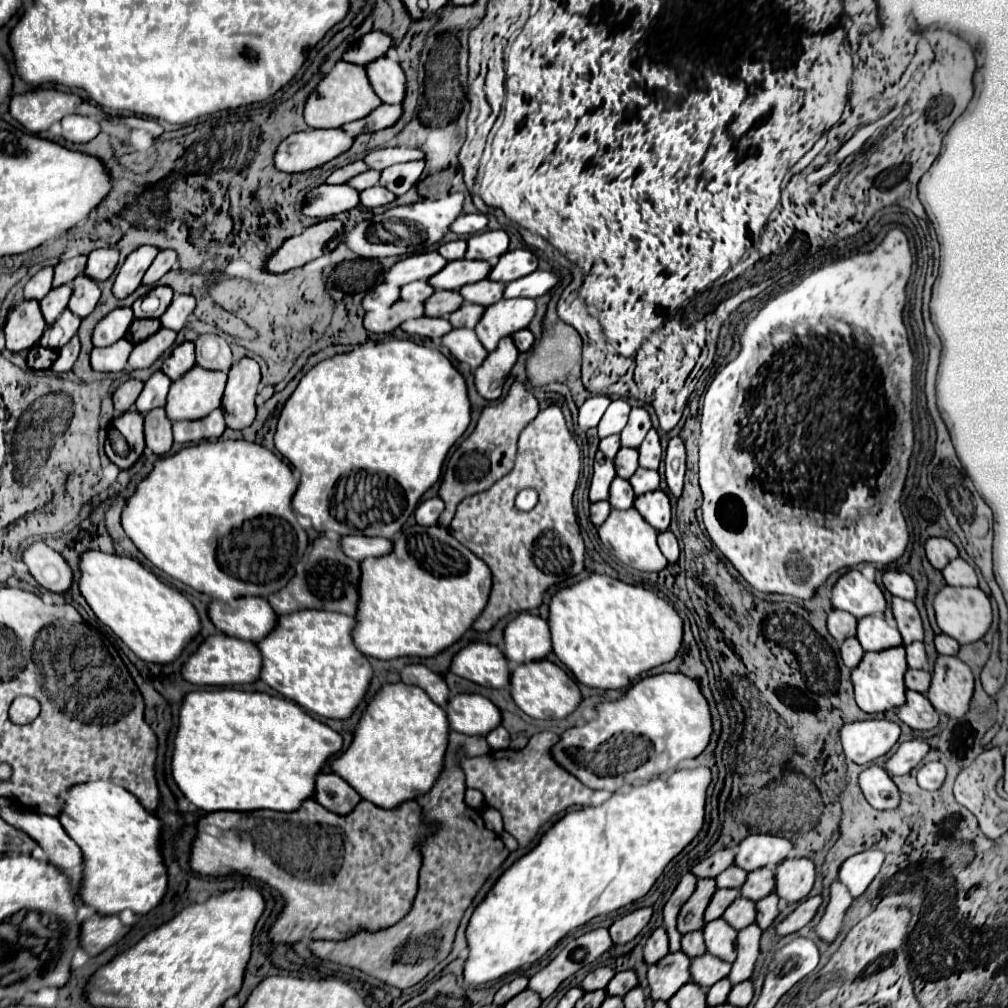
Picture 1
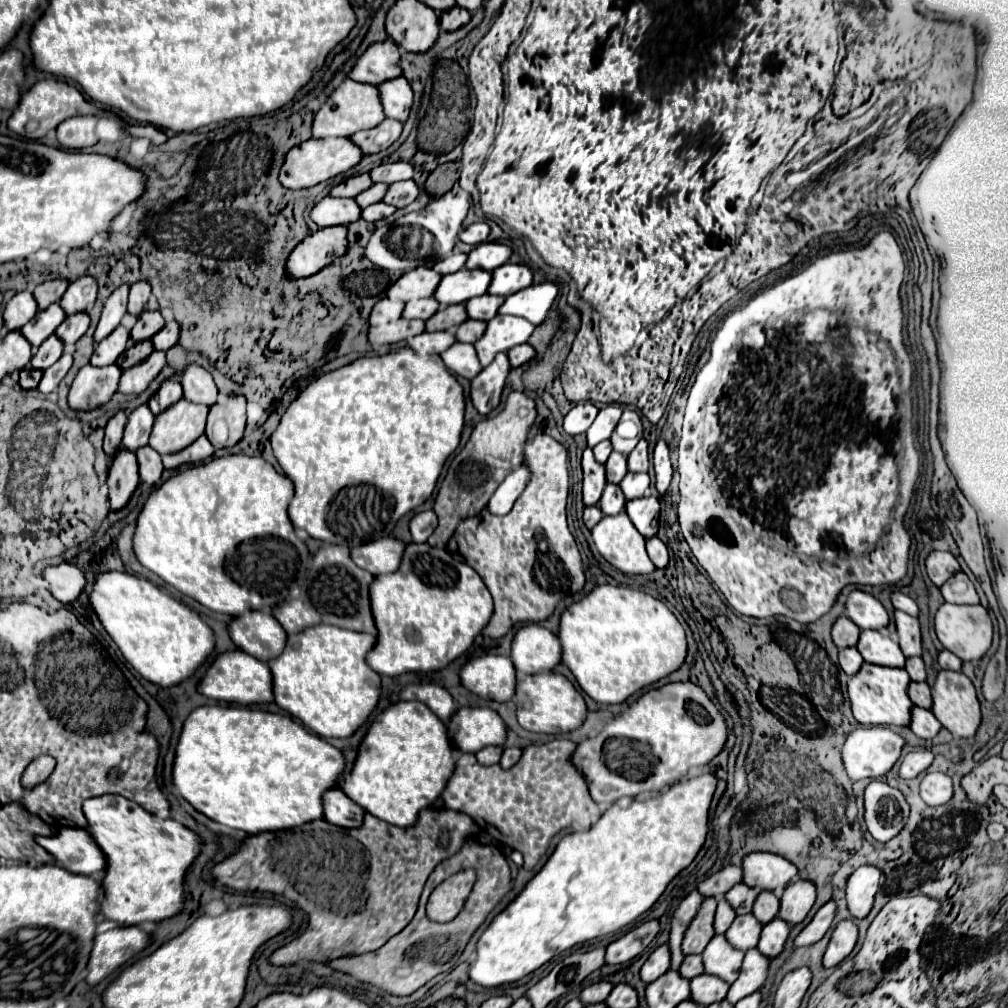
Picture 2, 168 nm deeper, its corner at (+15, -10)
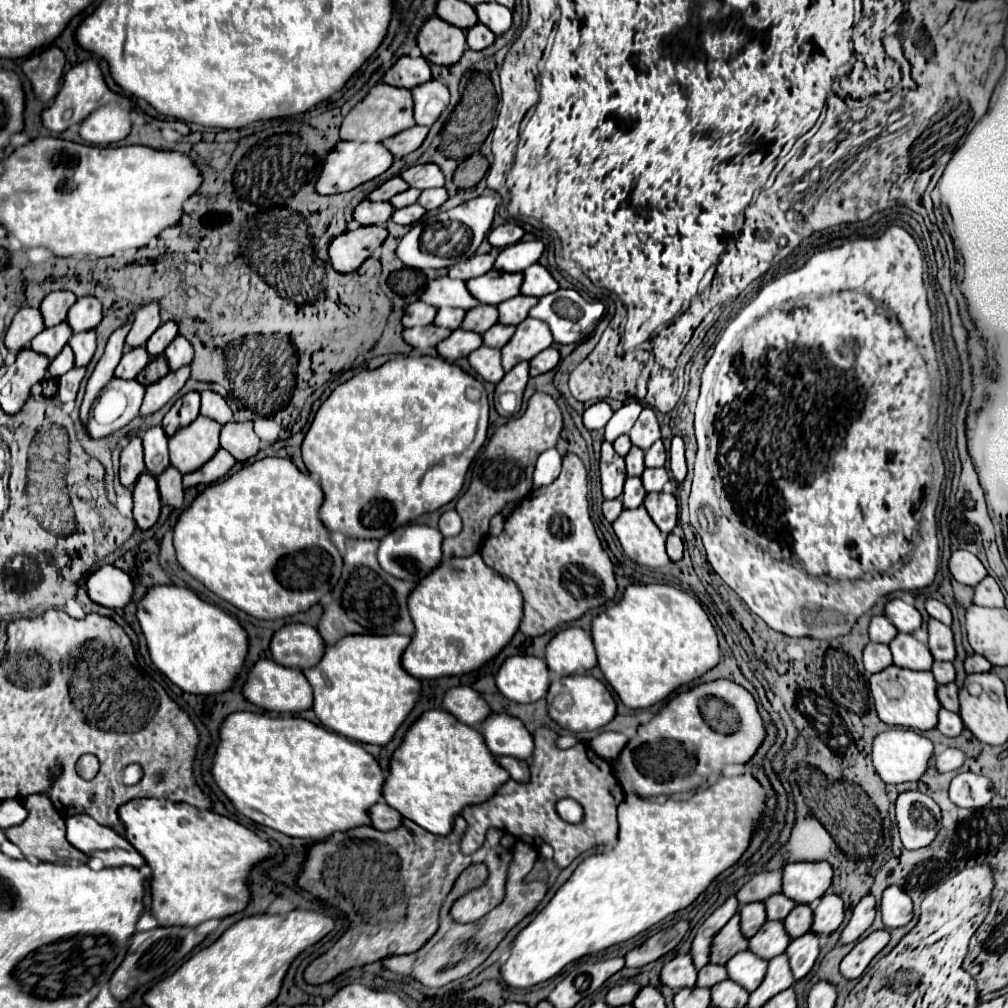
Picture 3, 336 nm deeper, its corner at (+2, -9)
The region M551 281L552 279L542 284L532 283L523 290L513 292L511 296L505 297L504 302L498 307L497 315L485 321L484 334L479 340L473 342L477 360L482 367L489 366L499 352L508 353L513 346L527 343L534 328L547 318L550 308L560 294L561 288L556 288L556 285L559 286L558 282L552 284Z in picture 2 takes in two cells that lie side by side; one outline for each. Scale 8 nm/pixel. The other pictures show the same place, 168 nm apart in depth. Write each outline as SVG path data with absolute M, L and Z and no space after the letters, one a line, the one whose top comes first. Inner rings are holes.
M552 279L542 284L532 283L523 290L513 292L511 296L505 297L497 314L522 317L534 324L534 327L538 326L547 318L561 291L561 288L556 288L556 285L559 286L558 282L552 284L551 281Z
M497 314L485 321L484 334L473 342L480 365L489 366L499 352L508 353L513 346L527 343L534 328L528 320L511 315Z

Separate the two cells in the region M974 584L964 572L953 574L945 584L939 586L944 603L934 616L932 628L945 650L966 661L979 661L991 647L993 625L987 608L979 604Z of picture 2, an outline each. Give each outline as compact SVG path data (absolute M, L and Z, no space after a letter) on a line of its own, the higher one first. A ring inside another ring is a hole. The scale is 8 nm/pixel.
M964 572L953 574L945 584L939 586L941 596L948 603L957 605L976 605L979 603L974 584Z
M944 601L934 616L932 628L945 650L966 661L979 661L991 647L993 625L987 608L976 605L957 605Z

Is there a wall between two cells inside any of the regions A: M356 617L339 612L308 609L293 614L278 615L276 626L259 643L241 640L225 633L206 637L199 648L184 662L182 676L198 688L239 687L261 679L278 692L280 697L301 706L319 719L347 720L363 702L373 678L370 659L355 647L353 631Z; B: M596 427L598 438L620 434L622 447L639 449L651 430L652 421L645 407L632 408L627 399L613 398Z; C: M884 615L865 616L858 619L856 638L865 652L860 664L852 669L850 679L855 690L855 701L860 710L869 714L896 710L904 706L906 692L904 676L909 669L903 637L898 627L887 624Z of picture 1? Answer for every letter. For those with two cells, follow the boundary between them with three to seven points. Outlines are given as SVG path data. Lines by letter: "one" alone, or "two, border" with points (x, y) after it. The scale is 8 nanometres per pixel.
A: two, border (257, 643), (256, 645), (262, 656), (262, 668), (259, 671), (260, 678)
B: two, border (632, 408), (627, 421), (620, 433)
C: two, border (903, 646), (898, 645), (881, 650), (871, 650), (865, 653)

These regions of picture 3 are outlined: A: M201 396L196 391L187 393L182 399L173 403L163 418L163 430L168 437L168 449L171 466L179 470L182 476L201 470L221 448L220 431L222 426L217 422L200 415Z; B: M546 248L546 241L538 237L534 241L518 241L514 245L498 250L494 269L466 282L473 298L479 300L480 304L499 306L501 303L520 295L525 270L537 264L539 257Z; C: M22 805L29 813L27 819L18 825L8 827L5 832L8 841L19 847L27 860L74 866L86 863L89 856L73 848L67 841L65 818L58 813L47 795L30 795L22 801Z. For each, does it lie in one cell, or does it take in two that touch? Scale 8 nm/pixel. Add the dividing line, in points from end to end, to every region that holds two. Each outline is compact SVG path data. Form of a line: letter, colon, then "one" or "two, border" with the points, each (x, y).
A: two, border (199, 414), (192, 422), (178, 429), (168, 438)
B: two, border (494, 269), (509, 273), (523, 274)
C: one

